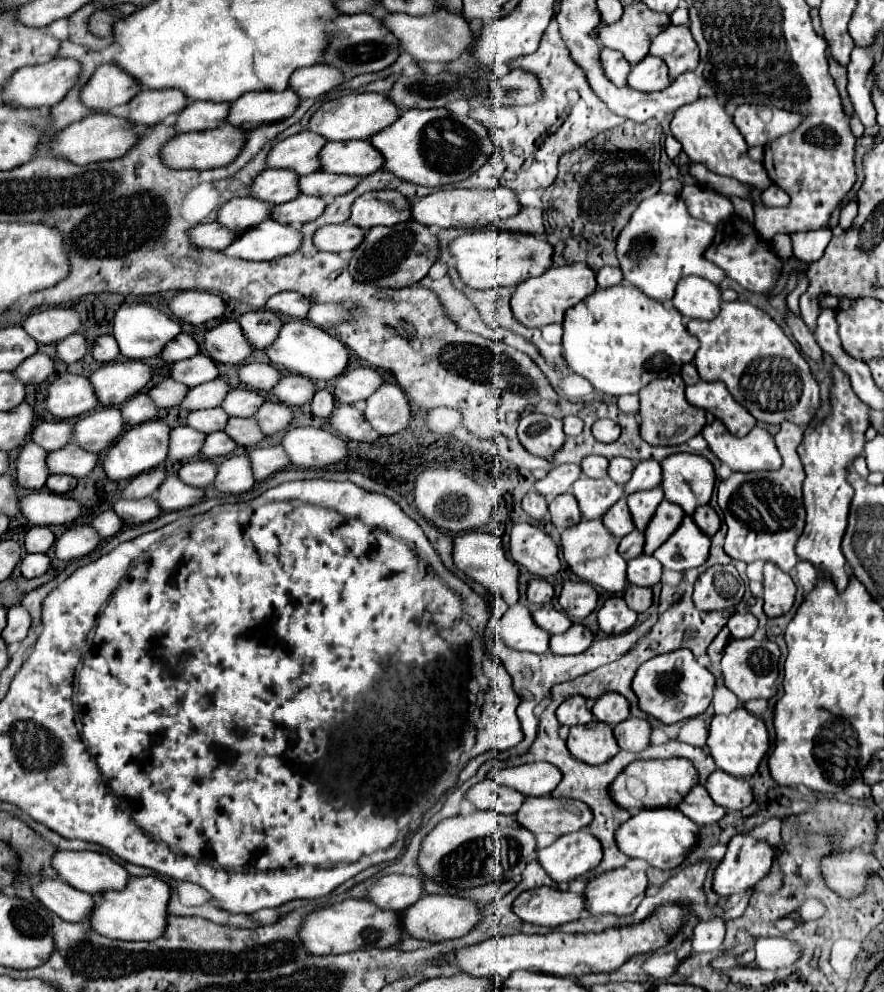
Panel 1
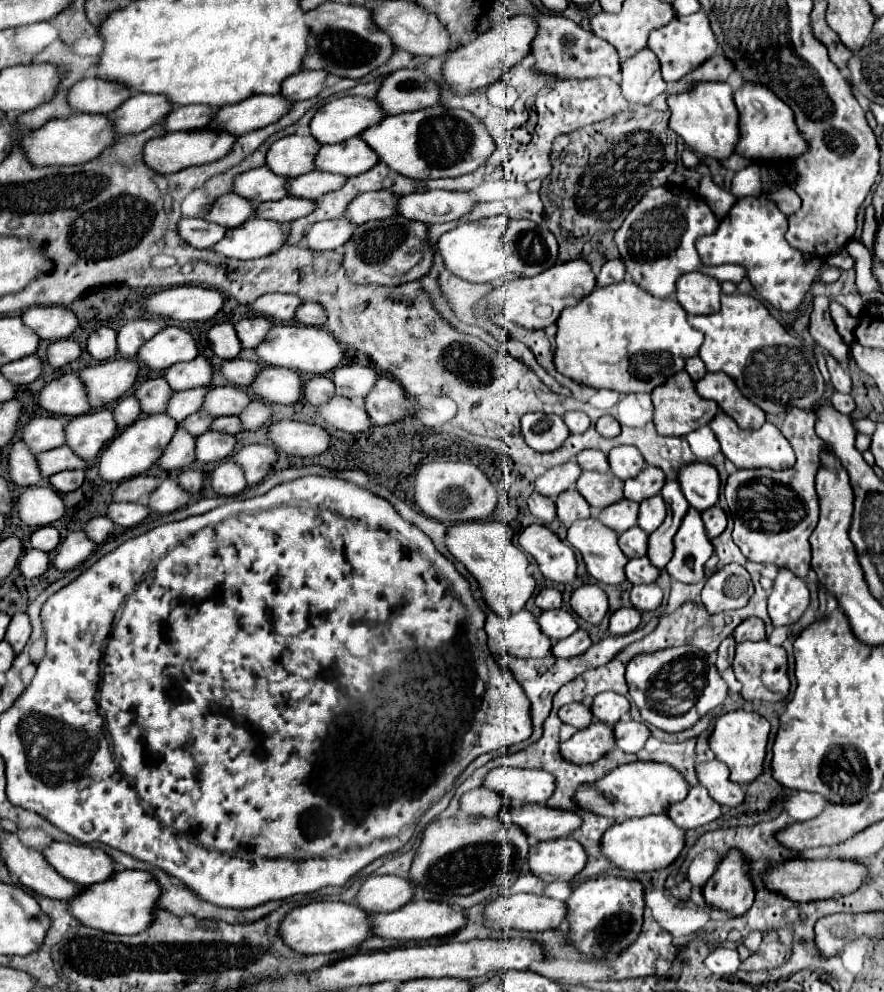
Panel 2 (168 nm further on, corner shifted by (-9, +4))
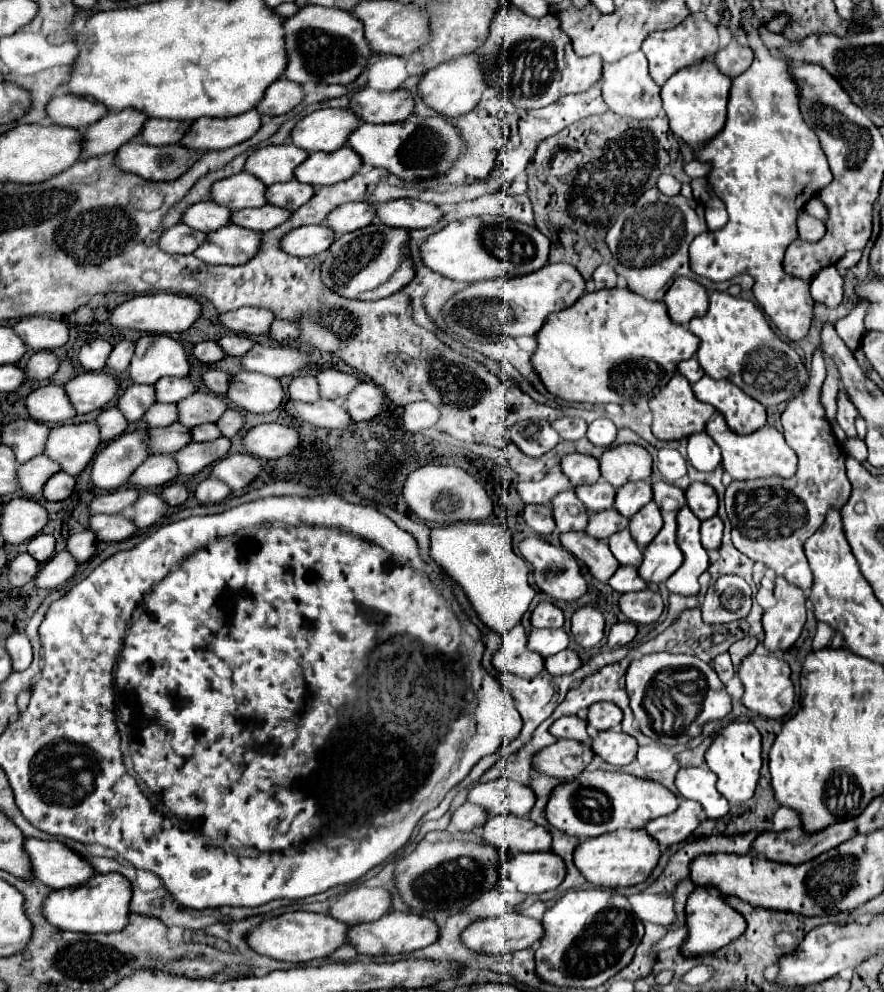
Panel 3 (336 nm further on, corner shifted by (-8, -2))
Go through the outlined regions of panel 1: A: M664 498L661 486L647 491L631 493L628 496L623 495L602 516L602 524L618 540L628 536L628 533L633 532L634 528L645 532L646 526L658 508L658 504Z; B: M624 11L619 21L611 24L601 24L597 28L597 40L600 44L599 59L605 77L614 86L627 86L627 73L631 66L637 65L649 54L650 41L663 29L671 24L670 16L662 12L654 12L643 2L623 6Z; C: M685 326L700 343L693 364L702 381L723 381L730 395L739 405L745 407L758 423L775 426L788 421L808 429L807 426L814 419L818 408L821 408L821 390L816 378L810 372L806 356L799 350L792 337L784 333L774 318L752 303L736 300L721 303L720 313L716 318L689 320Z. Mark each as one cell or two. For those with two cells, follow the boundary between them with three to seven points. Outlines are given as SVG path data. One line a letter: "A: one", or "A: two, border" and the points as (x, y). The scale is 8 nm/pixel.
A: two, border (627, 496), (626, 504), (635, 527)
B: two, border (600, 46), (618, 51), (631, 65)
C: one

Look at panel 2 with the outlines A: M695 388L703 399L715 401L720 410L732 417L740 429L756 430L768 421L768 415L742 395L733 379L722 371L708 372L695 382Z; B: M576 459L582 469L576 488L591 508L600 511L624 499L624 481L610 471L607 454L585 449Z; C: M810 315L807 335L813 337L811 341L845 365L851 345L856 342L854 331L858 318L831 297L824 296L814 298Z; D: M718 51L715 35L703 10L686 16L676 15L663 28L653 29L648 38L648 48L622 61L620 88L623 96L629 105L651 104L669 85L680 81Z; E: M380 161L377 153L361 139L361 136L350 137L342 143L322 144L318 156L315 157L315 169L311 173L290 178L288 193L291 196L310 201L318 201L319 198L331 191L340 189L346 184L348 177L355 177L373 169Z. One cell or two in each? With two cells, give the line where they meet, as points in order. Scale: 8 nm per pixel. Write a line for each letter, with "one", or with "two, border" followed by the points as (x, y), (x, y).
A: one
B: two, border (582, 470), (596, 470), (609, 471)
C: two, border (831, 298), (829, 300), (829, 313), (833, 327), (849, 348)
D: two, border (648, 47), (658, 59), (662, 78), (669, 84)
E: two, border (315, 169), (342, 174), (347, 178)

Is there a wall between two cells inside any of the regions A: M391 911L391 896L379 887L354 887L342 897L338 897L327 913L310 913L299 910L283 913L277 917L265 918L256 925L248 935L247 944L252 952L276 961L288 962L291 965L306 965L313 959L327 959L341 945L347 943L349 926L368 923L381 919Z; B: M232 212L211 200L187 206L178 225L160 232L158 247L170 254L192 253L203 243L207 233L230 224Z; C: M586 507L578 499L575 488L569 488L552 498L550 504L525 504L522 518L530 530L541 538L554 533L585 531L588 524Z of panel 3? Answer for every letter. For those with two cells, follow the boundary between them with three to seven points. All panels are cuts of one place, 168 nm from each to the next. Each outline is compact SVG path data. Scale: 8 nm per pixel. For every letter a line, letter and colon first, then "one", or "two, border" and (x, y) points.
A: two, border (326, 914), (337, 921), (348, 926)
B: two, border (180, 223), (192, 229), (201, 230), (205, 234)
C: two, border (549, 504), (553, 518), (556, 532)

